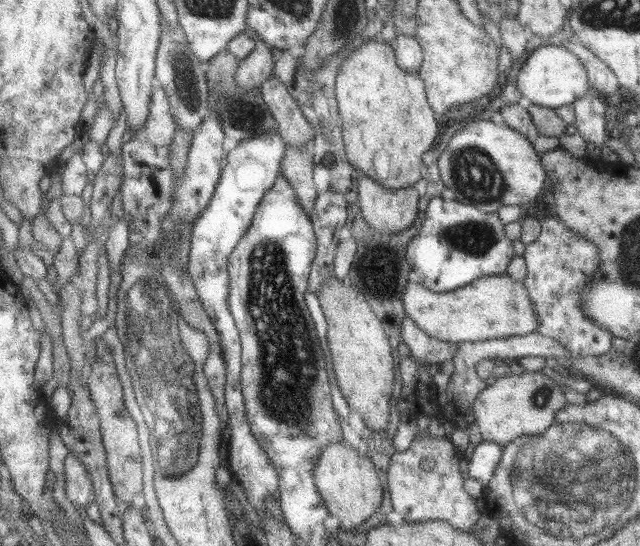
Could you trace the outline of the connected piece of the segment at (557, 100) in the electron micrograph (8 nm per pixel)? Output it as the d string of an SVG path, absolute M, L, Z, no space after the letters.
M559 44L535 48L524 61L524 65L517 70L515 82L516 91L531 104L552 110L571 105L586 90L590 90L582 63Z

